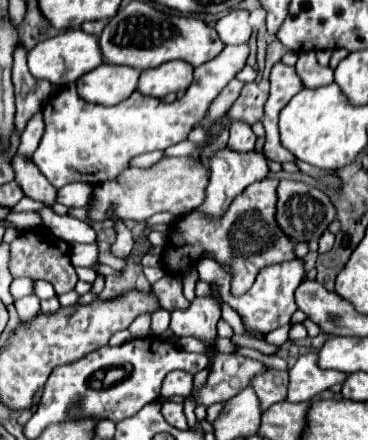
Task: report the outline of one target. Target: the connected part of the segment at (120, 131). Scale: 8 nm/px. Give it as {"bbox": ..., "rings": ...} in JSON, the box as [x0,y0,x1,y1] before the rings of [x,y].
{"bbox":[32,45,248,189],"rings":[[[226,45],[216,59],[194,69],[192,85],[172,103],[144,97],[134,91],[124,103],[112,107],[92,105],[80,99],[76,85],[70,83],[60,93],[52,95],[42,109],[46,131],[32,161],[56,189],[76,181],[100,185],[108,179],[118,179],[120,173],[130,167],[132,157],[184,141],[188,133],[206,119],[212,99],[216,99],[216,95],[246,65],[246,57],[248,45]]]}

